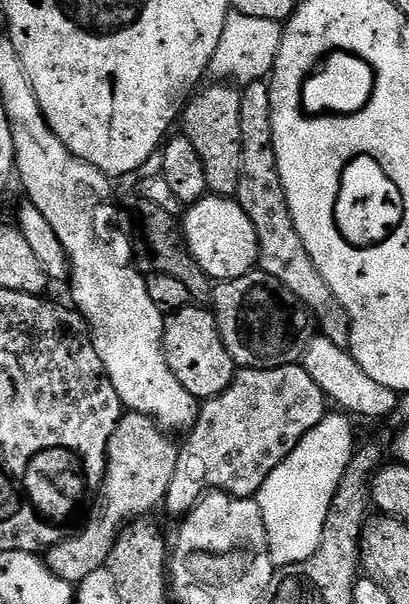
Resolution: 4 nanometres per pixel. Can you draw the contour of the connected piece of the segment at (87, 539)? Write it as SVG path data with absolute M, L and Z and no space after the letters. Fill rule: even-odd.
M127 411L118 419L112 438L108 438L102 487L98 490L88 519L74 535L44 553L44 561L52 574L73 586L82 584L88 574L96 574L96 570L106 567L108 554L112 554L114 537L123 525L131 518L153 513L150 511L165 501L172 486L172 473L176 471L179 449L179 445L169 439L173 440L151 416Z

